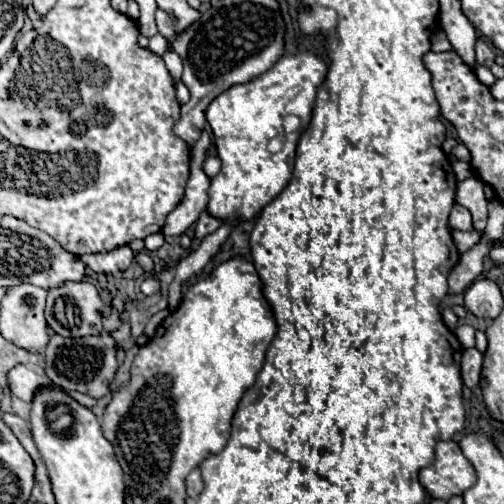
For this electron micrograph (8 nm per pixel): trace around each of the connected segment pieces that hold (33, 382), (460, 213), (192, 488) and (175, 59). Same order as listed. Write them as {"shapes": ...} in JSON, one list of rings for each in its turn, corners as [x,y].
{"shapes":[[[[15,366],[11,372],[9,372],[9,386],[11,386],[11,392],[25,400],[25,402],[33,402],[33,396],[43,390],[43,388],[55,388],[55,384],[51,386],[53,382],[45,376],[45,374],[39,374],[37,370],[29,368],[29,366]]],[[[455,204],[453,210],[451,210],[451,216],[449,216],[449,226],[453,230],[473,230],[473,222],[471,222],[471,212],[461,206],[461,204]]],[[[195,468],[195,470],[187,476],[185,488],[187,488],[187,496],[191,496],[191,498],[197,498],[197,496],[201,494],[201,490],[203,490],[203,480],[201,480],[199,468]]],[[[165,52],[165,54],[163,54],[163,60],[165,60],[167,70],[171,72],[173,80],[179,82],[179,80],[181,80],[181,70],[183,70],[183,64],[181,64],[179,54],[177,54],[177,52]]]]}

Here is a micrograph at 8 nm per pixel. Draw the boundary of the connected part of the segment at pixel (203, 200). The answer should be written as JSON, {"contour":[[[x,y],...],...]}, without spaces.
{"contour":[[[203,130],[201,138],[195,142],[193,150],[191,150],[191,178],[187,182],[187,190],[185,190],[185,198],[181,200],[181,204],[167,216],[163,234],[165,236],[181,236],[183,232],[187,232],[187,228],[191,224],[197,222],[199,214],[207,208],[209,196],[209,176],[203,172],[203,162],[207,158],[207,150],[211,146],[211,136],[207,130]]]}

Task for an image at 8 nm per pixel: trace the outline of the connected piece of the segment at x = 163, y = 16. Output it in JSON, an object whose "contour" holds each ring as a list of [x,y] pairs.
{"contour":[[[161,8],[155,12],[155,20],[157,20],[157,28],[159,28],[159,34],[165,36],[167,42],[171,42],[175,38],[175,30],[173,30],[173,24],[171,24],[171,16],[167,16],[167,12],[163,12]]]}

